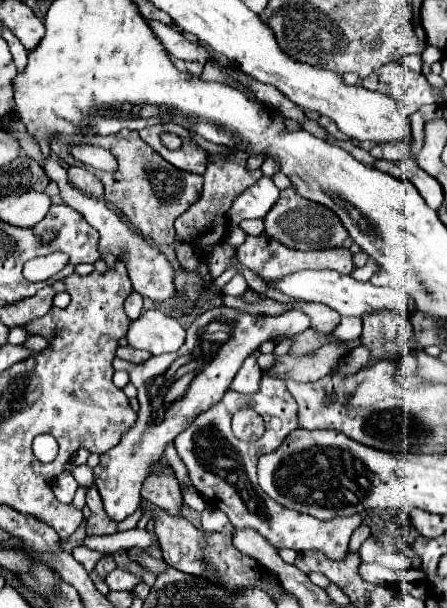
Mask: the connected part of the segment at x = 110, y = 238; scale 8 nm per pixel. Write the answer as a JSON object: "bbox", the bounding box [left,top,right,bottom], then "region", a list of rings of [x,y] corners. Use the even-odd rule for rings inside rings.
{"bbox":[39,139,177,303],"region":[[[43,139],[39,143],[43,155],[47,157],[47,163],[45,163],[45,171],[47,171],[47,177],[55,183],[59,183],[59,189],[61,189],[61,197],[63,197],[63,203],[73,207],[75,211],[79,211],[81,215],[85,215],[85,219],[89,221],[91,227],[95,227],[101,235],[101,241],[99,241],[99,249],[107,249],[111,251],[117,259],[121,259],[125,265],[127,265],[127,271],[129,271],[129,277],[131,277],[131,283],[133,283],[133,289],[137,293],[141,293],[143,297],[149,297],[153,299],[155,303],[171,303],[175,297],[177,297],[177,291],[175,291],[175,285],[173,285],[173,269],[169,265],[169,261],[165,259],[165,255],[149,245],[143,237],[139,237],[137,233],[133,233],[127,223],[123,223],[119,219],[119,215],[107,207],[105,201],[101,199],[95,199],[95,197],[89,197],[81,191],[77,191],[75,187],[69,185],[67,181],[67,171],[61,167],[59,161],[51,161],[51,153],[49,153],[49,139]]]}

